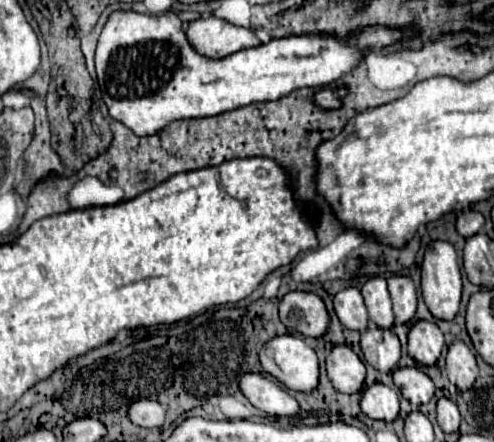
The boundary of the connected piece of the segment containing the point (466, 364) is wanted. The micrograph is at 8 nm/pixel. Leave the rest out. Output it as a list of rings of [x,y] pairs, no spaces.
[[[454,341],[448,347],[446,355],[446,373],[448,379],[460,389],[466,391],[472,387],[472,383],[478,377],[478,365],[474,353],[466,347],[464,341]]]

